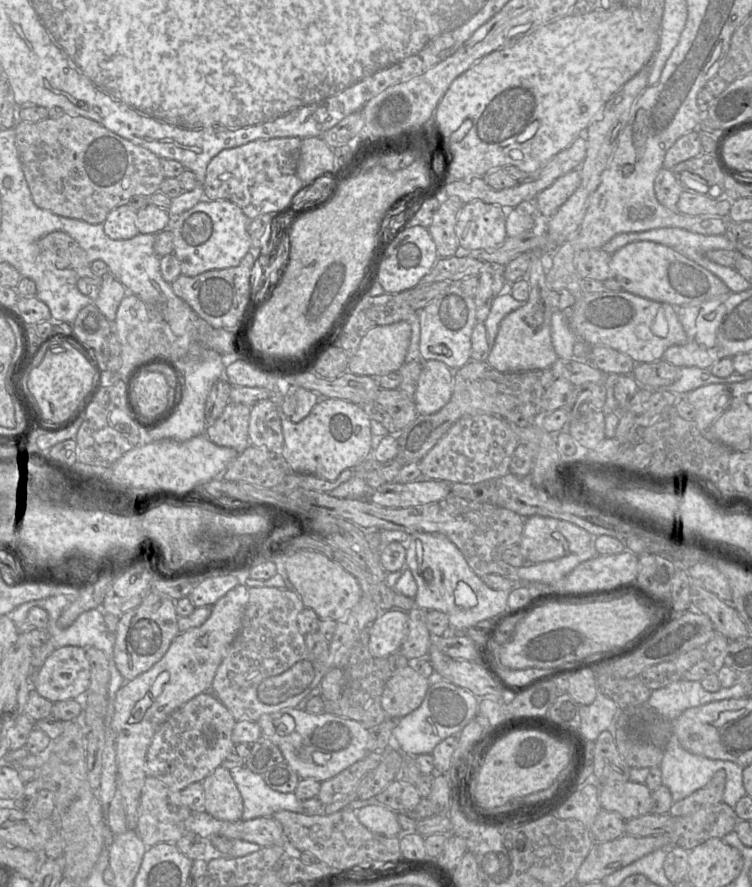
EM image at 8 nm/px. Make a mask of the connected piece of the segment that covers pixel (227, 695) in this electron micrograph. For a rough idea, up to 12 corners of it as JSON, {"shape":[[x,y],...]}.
{"shape":[[250,587],[212,693],[236,721],[297,707],[380,614],[362,595],[325,664],[294,590]]}

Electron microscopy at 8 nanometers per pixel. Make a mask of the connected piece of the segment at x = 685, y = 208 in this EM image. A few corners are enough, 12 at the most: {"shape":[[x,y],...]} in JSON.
{"shape":[[683,191],[677,211],[728,217],[732,201]]}

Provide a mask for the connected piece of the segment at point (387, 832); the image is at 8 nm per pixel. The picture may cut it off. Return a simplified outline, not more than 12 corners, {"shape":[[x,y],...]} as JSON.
{"shape":[[367,805],[355,812],[374,833],[403,834],[397,813],[386,806]]}

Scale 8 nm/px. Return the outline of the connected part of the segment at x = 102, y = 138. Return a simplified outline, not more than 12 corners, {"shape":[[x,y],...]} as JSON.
{"shape":[[93,118],[21,121],[33,202],[103,224],[165,179]]}

